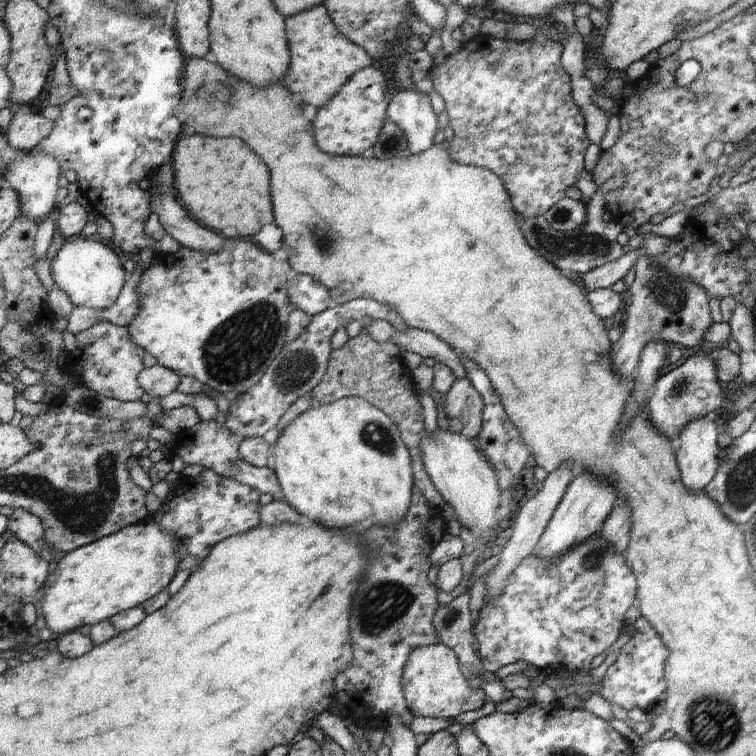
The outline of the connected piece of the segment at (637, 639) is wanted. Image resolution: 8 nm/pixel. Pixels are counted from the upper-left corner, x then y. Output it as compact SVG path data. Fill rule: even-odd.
M642 616L634 624L625 624L624 632L628 633L630 640L620 650L616 662L608 668L599 694L611 706L616 704L626 711L633 708L650 711L657 705L656 698L665 692L664 666L671 653L658 632Z

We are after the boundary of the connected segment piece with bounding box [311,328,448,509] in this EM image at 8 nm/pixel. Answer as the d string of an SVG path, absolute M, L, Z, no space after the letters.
M364 328L358 337L350 339L341 349L333 350L326 377L311 393L311 400L316 404L313 407L320 407L339 402L347 397L358 396L392 417L401 429L403 440L413 454L417 481L415 486L422 490L430 505L443 509L448 502L438 491L428 473L422 447L427 431L424 404L420 402L420 388L413 378L413 372L403 363L403 351L393 341L376 340L373 334Z

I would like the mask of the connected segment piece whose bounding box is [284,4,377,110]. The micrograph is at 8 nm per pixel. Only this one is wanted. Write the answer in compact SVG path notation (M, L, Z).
M325 4L288 17L287 29L293 62L284 82L291 92L302 96L307 105L313 104L318 110L326 107L359 71L377 64L362 46L341 32Z

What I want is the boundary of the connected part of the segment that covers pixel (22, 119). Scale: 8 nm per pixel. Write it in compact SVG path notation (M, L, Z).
M32 105L15 108L15 116L7 132L13 148L30 151L48 139L55 129L56 120L46 118Z

